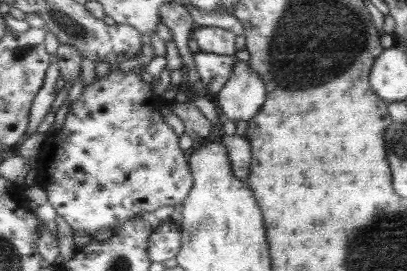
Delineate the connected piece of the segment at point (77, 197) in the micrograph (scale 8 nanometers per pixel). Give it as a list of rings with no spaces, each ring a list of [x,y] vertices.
[[[119,68],[106,78],[97,77],[81,99],[73,103],[63,129],[48,135],[45,149],[38,157],[38,183],[49,192],[50,202],[57,206],[76,234],[94,237],[103,230],[115,229],[161,207],[183,204],[195,188],[190,159],[185,155],[185,149],[181,149],[179,135],[161,113],[164,99],[155,95],[151,84],[143,83],[141,74]]]

